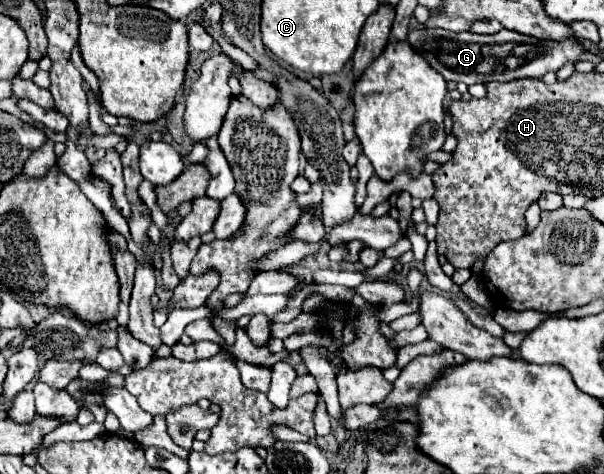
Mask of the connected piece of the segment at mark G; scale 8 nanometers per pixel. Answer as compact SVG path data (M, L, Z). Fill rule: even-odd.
M502 28L498 34L484 36L484 34L472 34L472 32L448 32L448 30L414 30L408 34L408 42L412 48L424 56L430 66L444 76L444 80L454 82L466 82L470 84L486 84L492 80L498 82L510 82L518 78L540 78L550 70L560 70L566 62L576 62L576 58L584 52L578 42L572 38L564 42L552 42L552 40L536 40L512 30Z

